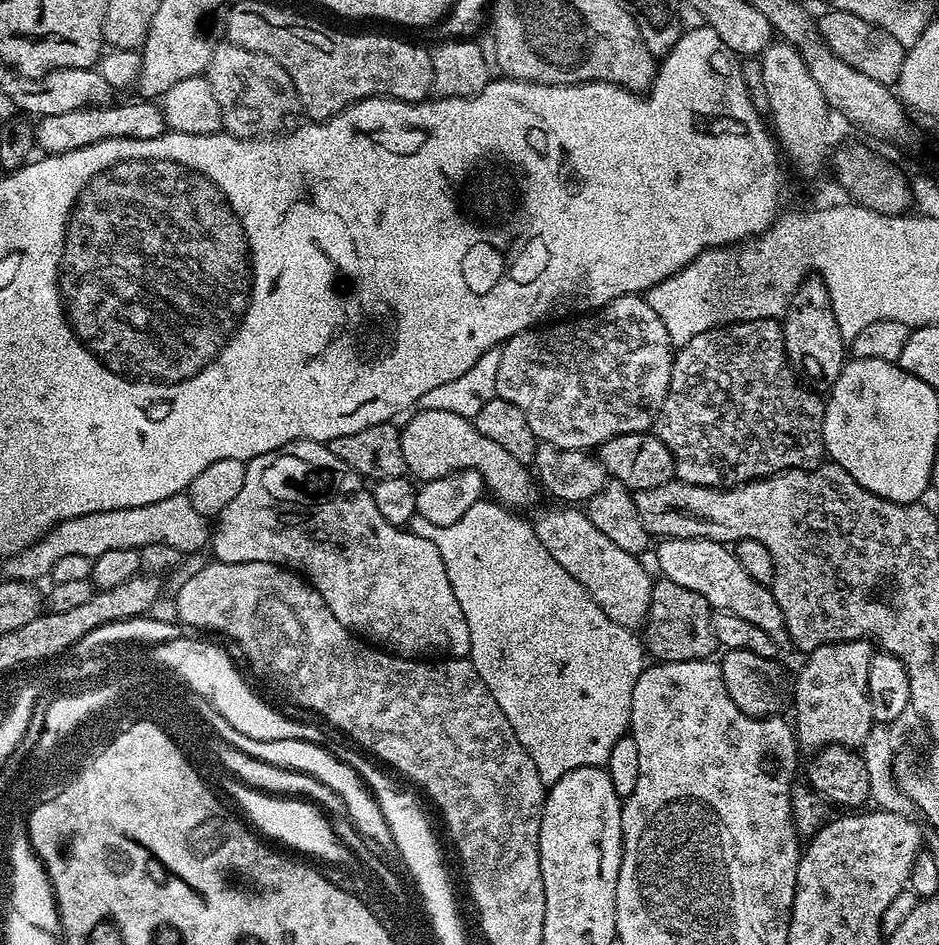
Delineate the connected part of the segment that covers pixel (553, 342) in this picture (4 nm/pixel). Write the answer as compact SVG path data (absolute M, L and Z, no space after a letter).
M637 294L614 298L606 307L597 308L595 312L580 314L575 318L564 318L559 322L548 322L535 328L527 328L525 332L519 332L505 340L500 353L502 363L498 365L497 397L512 403L513 406L518 406L518 410L526 414L526 422L530 422L530 430L534 430L537 441L542 444L553 444L566 450L596 450L610 438L622 434L647 432L655 425L656 413L659 412L670 386L674 345L670 342L670 334L666 334L666 326L662 326L662 318L654 314L654 310L648 305L643 295Z

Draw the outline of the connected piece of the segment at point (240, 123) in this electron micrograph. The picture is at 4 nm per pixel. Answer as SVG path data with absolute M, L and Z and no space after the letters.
M227 42L217 43L206 75L210 90L214 90L218 110L222 110L223 131L230 136L243 140L267 138L279 133L285 127L284 119L292 111L297 111L298 101L290 74L286 74L286 70L282 70L274 58L261 52Z

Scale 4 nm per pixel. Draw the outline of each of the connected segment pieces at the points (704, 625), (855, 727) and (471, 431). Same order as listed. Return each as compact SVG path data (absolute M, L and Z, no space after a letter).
M660 578L653 583L652 597L650 598L650 610L648 616L642 625L642 643L649 657L655 658L657 661L663 662L673 660L674 662L690 662L691 660L707 660L713 655L712 651L717 651L716 635L712 629L712 618L714 610L706 602L706 598L702 598L702 594L694 594L694 590L686 590L686 586L674 586L674 582Z
M843 640L818 646L807 653L796 680L796 720L794 731L799 747L819 750L841 744L859 749L874 725L872 699L868 696L870 662L874 648L867 640Z
M416 410L407 420L408 425L400 428L400 441L409 477L423 482L442 478L450 472L478 470L484 479L485 489L497 504L513 510L524 510L520 508L535 502L538 484L529 465L518 462L514 454L496 445L491 438L486 438L486 434L478 434L472 420L462 418L462 414L449 414L447 410Z

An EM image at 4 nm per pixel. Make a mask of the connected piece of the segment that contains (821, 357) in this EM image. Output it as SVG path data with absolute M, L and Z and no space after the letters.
M818 274L805 276L802 283L797 286L796 292L788 301L788 310L782 317L782 327L789 365L813 389L831 389L832 383L836 381L846 363L846 342L838 330L826 282Z

